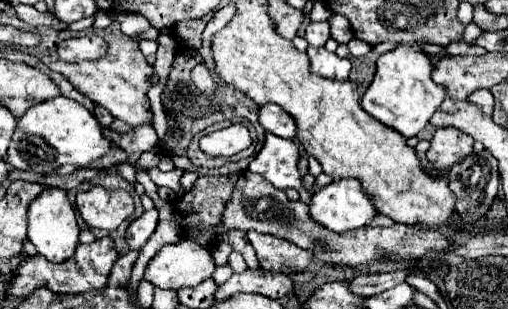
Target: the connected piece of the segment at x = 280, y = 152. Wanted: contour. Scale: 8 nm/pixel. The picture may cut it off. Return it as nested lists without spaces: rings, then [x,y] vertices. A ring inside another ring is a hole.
[[[267,133],[263,149],[259,155],[249,163],[251,173],[263,175],[273,187],[277,189],[297,189],[301,195],[301,201],[311,205],[311,195],[303,185],[303,177],[297,169],[299,161],[299,145],[289,139],[281,139],[277,135]]]

